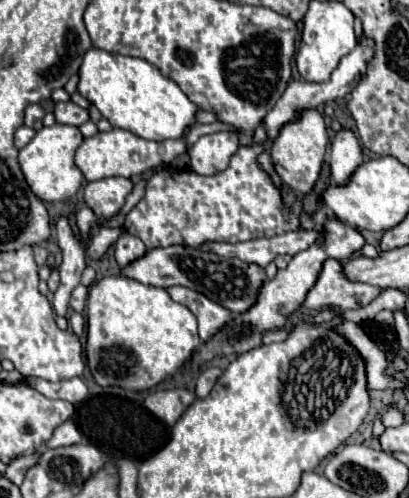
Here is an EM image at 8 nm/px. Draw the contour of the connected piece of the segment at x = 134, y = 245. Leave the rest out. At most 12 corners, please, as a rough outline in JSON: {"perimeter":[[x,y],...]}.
{"perimeter":[[128,232],[114,244],[120,266],[140,258],[146,246]]}

